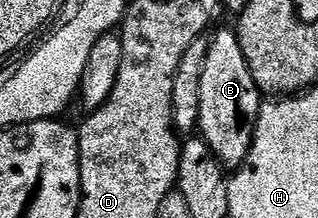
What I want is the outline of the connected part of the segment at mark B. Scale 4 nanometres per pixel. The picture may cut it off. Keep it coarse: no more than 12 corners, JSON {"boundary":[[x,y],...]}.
{"boundary":[[231,28],[211,34],[198,133],[225,170],[252,146],[262,94]]}

